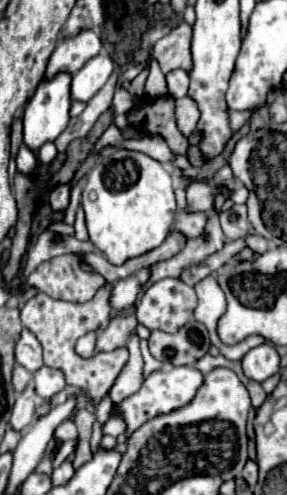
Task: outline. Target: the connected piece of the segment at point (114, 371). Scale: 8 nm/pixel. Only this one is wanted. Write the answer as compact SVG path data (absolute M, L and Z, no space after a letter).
M110 285L100 287L96 297L86 301L86 303L58 301L46 293L38 293L32 299L28 299L20 311L22 313L22 325L26 329L30 329L44 347L44 365L62 371L68 385L86 389L88 397L94 399L96 405L110 391L115 379L126 364L129 358L128 350L126 348L121 350L121 358L115 358L114 352L102 352L90 357L90 359L82 359L76 355L74 343L78 337L86 335L88 331L106 329L106 325L110 321L110 307L108 307L108 291L110 289L112 289Z

